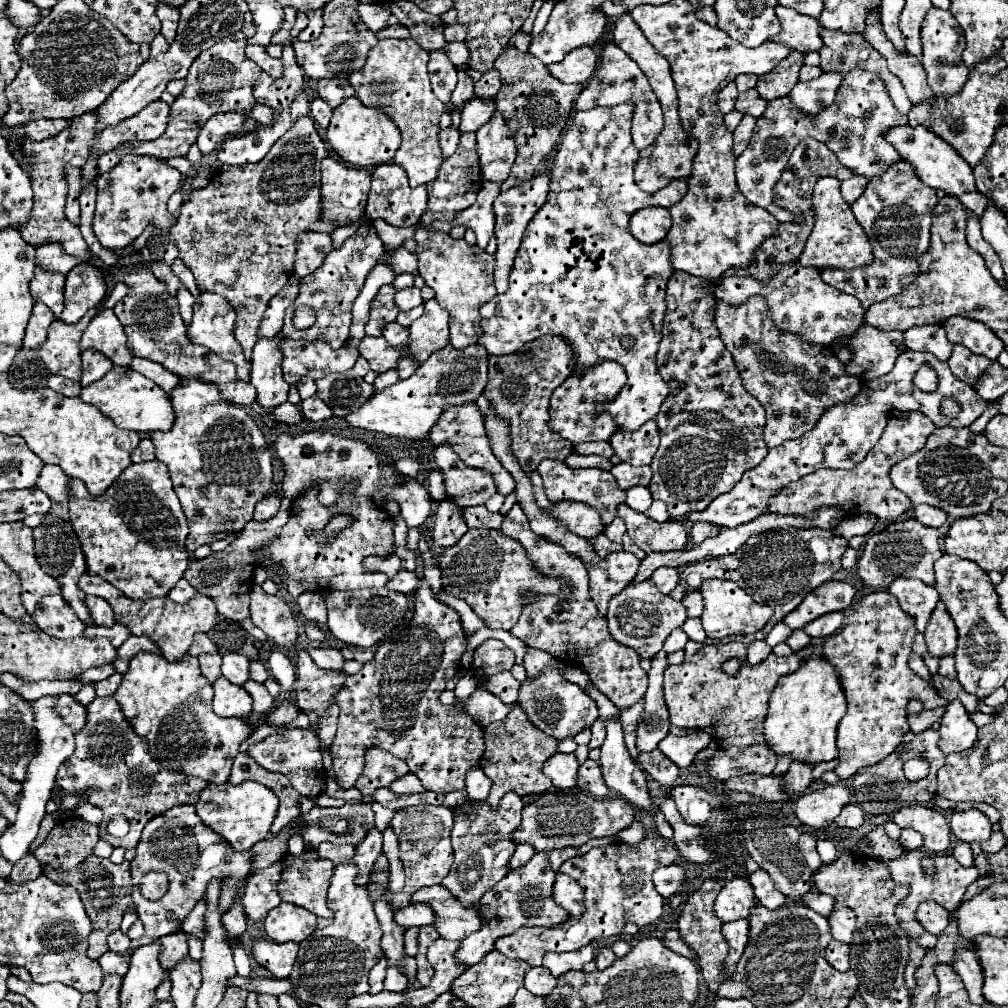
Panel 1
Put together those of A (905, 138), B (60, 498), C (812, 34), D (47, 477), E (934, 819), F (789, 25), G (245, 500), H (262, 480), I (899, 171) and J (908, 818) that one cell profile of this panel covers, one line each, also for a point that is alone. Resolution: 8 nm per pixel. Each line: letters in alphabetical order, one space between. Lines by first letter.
A
B D
C F
E J
G H
I

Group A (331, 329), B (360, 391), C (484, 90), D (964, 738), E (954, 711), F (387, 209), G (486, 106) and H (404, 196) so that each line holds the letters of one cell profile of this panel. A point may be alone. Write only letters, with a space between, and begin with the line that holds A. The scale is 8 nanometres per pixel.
A
B
C
D E
F H
G

